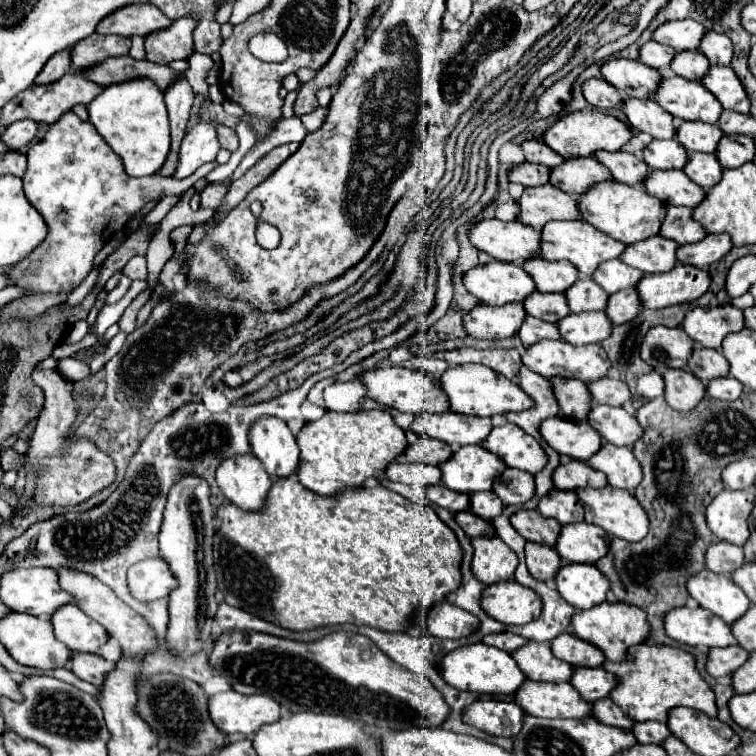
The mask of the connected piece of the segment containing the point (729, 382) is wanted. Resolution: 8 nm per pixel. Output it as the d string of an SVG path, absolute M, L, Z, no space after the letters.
M717 378L711 380L707 386L707 394L717 400L737 400L743 394L743 384L735 378Z

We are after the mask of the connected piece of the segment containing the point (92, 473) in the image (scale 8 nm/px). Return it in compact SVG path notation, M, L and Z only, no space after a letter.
M57 370L33 371L33 382L43 390L45 404L37 418L37 428L33 432L31 446L27 450L29 462L35 472L33 500L41 506L77 506L87 502L91 496L115 482L113 458L101 452L91 440L79 438L71 444L71 426L77 418L77 404L73 400L73 382L65 380Z

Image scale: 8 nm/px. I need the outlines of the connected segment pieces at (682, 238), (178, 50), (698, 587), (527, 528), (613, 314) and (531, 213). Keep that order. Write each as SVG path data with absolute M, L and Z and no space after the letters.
M667 206L667 216L661 226L661 234L679 244L699 242L707 236L705 228L693 220L693 208Z
M183 16L173 22L167 32L153 32L145 38L147 60L155 64L169 64L173 60L187 60L193 50L193 30L197 18Z
M711 570L691 576L687 590L703 608L711 610L727 624L739 620L751 606L745 592L729 576L719 576Z
M537 510L515 512L511 516L511 524L521 536L525 536L525 540L545 546L555 546L561 532L561 524L557 520L543 518Z
M627 288L627 290L615 292L615 296L611 296L605 312L607 312L609 320L617 326L617 324L625 324L625 322L631 322L633 318L637 318L641 310L643 310L643 304L641 304L639 292L635 288Z
M545 184L543 188L525 188L519 206L519 220L537 230L551 220L581 220L577 198L551 184Z

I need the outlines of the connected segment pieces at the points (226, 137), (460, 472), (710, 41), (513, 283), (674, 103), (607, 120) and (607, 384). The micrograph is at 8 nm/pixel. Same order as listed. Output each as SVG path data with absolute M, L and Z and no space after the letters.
M217 126L217 132L219 132L219 140L221 140L221 146L229 152L235 152L239 148L239 138L235 134L235 130L227 128L227 126Z
M463 446L451 456L451 460L447 460L447 464L441 464L439 468L447 488L475 494L489 492L493 482L507 470L507 464L483 446Z
M707 32L701 44L701 52L711 60L711 64L729 66L733 60L733 44L731 38L719 32Z
M497 260L469 270L463 282L473 296L491 306L523 302L537 290L533 278L519 264Z
M667 76L653 100L669 114L691 122L715 124L723 112L721 102L701 82L691 82L679 76Z
M587 108L587 110L579 110L573 114L567 114L563 118L559 118L545 134L543 134L543 142L547 146L551 146L557 154L561 154L563 158L583 158L583 156L593 156L599 150L607 150L607 152L617 152L621 150L629 140L633 138L631 128L617 120L611 114L605 114L601 110L595 108Z
M603 378L597 380L595 384L587 384L589 392L595 400L595 404L609 404L609 406L623 406L633 398L629 386L623 380L613 380L613 378Z

